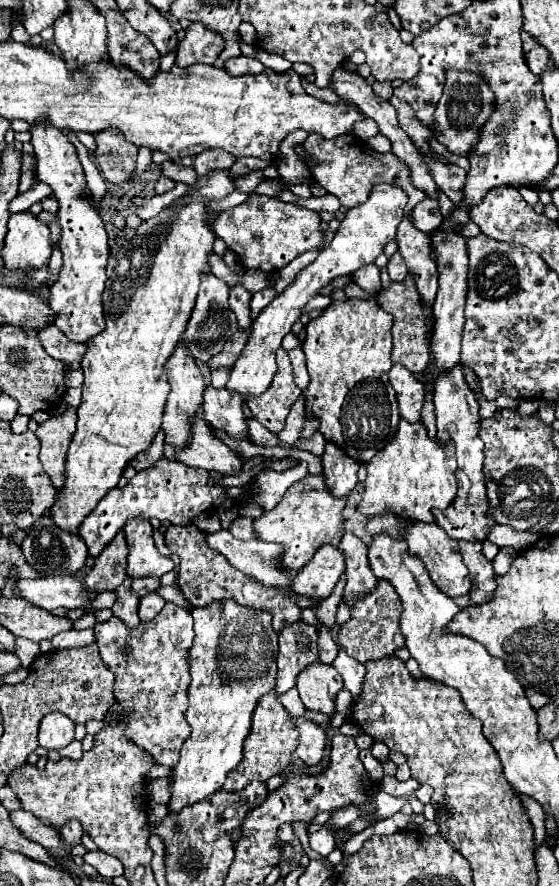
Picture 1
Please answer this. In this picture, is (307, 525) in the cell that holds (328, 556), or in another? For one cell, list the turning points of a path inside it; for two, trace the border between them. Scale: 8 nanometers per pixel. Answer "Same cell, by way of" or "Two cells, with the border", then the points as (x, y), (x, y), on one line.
Two cells, with the border (293, 578), (310, 562), (319, 547), (326, 546), (326, 544), (338, 546)

